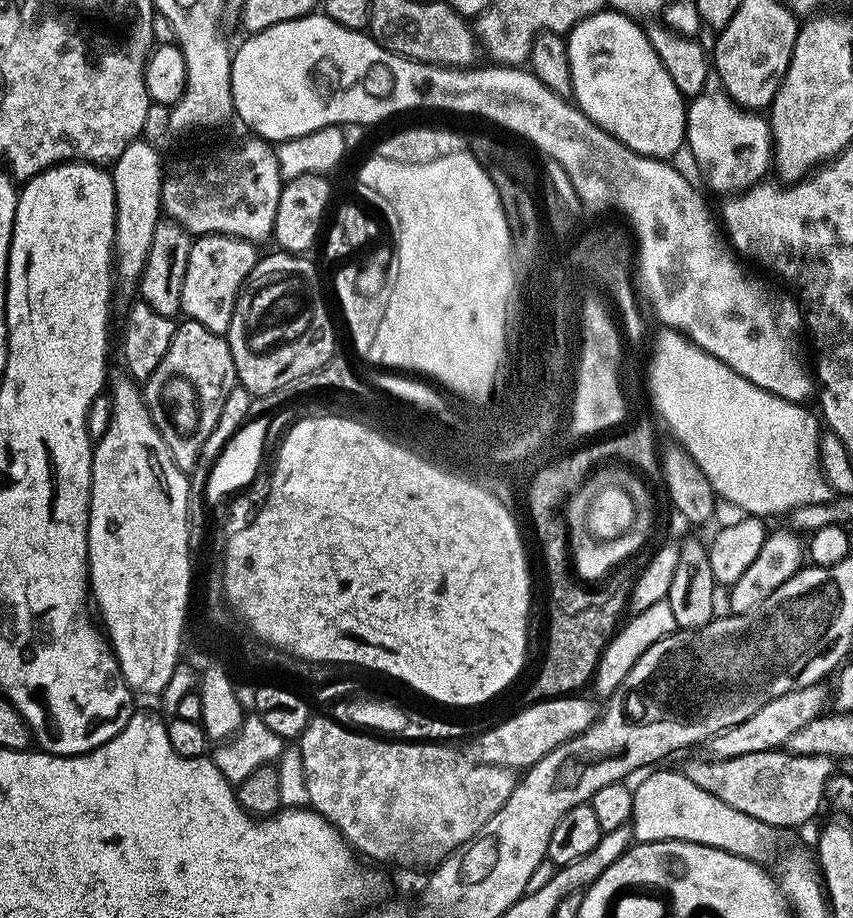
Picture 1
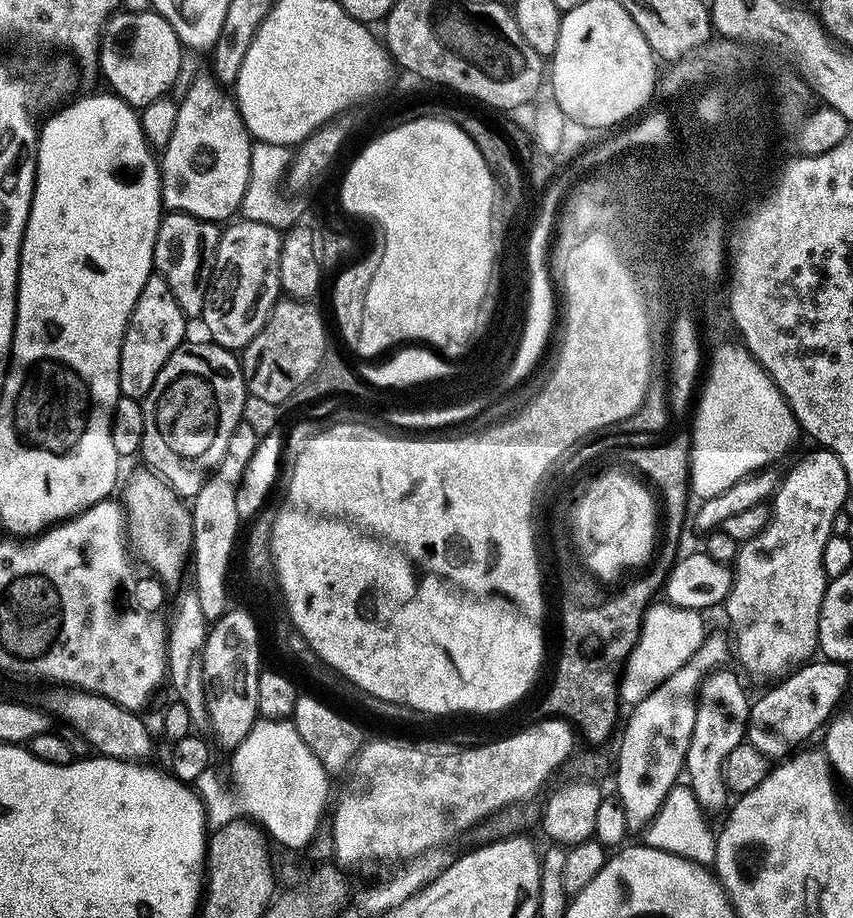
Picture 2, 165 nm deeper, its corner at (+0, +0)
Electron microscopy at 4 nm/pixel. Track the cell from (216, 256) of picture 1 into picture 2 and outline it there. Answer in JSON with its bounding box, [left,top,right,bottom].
[202,218,283,350]

